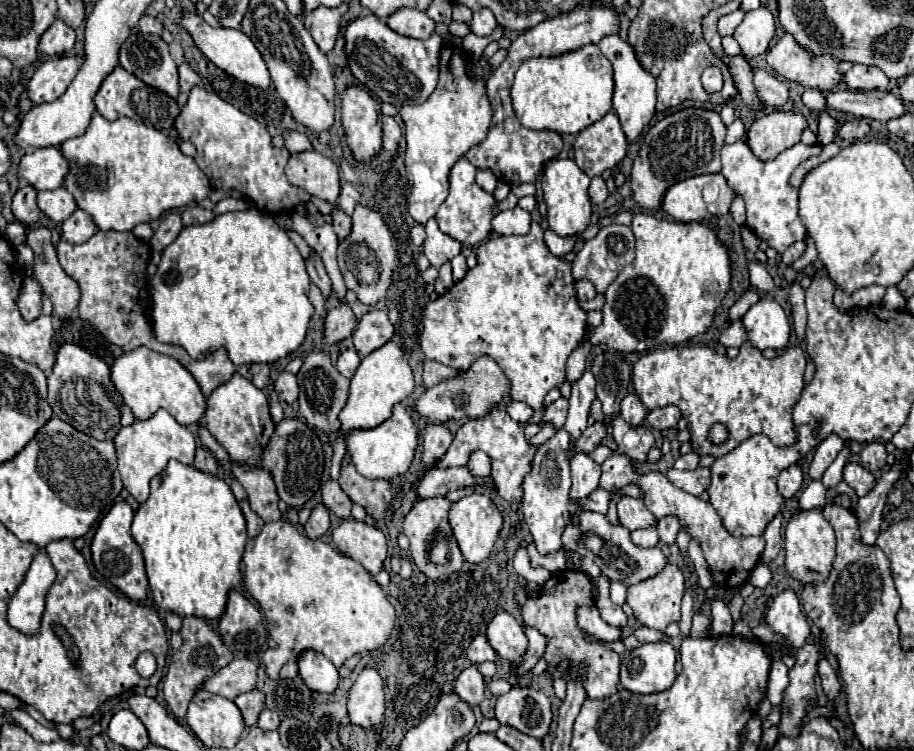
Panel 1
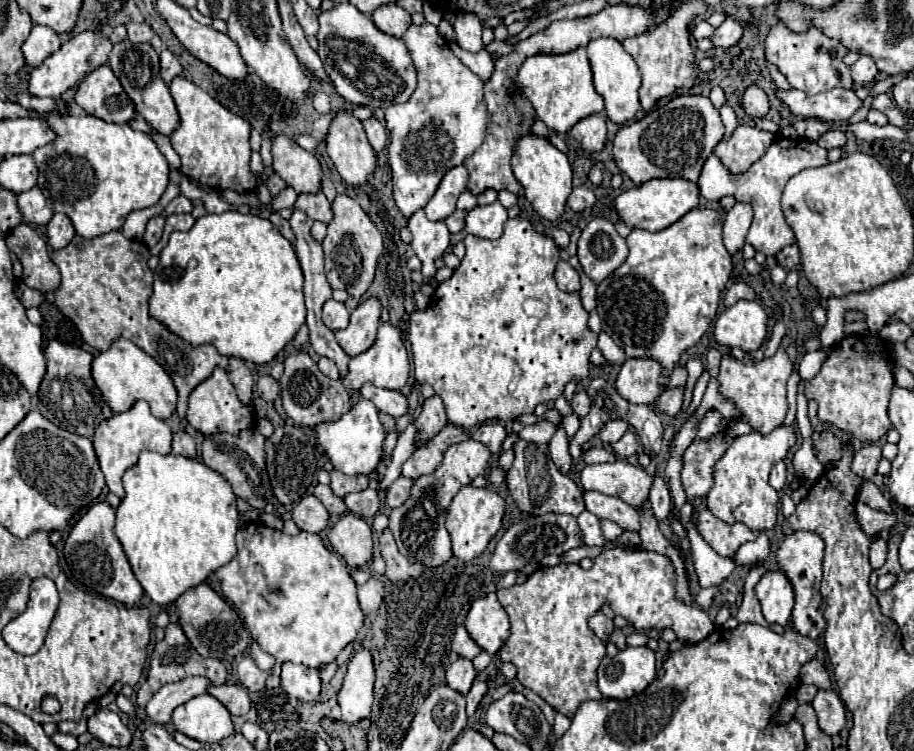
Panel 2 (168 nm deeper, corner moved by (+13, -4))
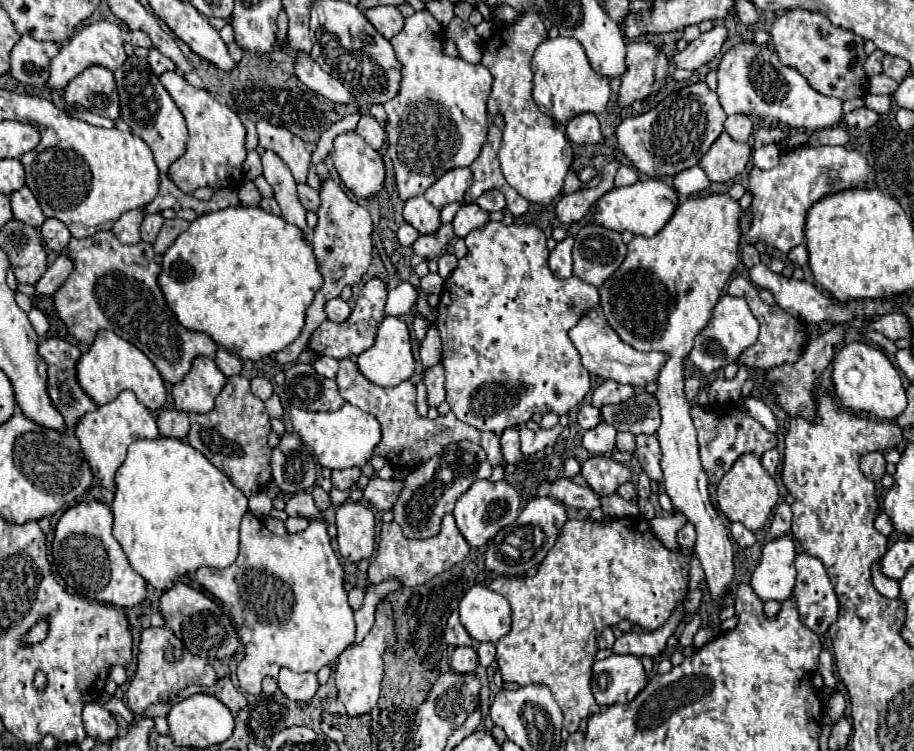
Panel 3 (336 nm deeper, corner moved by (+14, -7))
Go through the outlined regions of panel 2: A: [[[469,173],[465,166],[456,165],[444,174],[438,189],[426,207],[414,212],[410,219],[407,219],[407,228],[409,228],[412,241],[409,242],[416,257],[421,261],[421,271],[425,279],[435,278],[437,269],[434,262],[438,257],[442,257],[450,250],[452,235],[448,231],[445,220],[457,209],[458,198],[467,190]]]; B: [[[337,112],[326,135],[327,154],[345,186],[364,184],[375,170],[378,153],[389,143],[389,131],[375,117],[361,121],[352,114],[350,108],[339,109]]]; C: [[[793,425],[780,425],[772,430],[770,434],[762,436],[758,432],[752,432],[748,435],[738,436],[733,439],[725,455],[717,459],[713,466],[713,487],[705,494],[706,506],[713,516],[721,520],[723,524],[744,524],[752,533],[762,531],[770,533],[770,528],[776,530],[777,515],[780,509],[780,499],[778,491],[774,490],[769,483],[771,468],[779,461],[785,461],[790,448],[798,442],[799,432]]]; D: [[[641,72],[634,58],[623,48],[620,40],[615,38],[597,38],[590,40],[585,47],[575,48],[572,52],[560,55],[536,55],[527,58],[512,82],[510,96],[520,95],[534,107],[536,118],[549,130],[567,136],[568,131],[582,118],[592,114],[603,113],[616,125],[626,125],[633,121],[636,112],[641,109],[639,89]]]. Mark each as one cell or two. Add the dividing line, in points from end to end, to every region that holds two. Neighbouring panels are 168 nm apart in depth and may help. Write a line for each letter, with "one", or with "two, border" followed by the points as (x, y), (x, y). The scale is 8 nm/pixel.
A: two, border (423, 208), (425, 215), (429, 219), (444, 221)
B: two, border (362, 121), (361, 124), (367, 141), (377, 153)
C: one
D: two, border (585, 47), (592, 72), (592, 82), (595, 91), (603, 99), (604, 113)

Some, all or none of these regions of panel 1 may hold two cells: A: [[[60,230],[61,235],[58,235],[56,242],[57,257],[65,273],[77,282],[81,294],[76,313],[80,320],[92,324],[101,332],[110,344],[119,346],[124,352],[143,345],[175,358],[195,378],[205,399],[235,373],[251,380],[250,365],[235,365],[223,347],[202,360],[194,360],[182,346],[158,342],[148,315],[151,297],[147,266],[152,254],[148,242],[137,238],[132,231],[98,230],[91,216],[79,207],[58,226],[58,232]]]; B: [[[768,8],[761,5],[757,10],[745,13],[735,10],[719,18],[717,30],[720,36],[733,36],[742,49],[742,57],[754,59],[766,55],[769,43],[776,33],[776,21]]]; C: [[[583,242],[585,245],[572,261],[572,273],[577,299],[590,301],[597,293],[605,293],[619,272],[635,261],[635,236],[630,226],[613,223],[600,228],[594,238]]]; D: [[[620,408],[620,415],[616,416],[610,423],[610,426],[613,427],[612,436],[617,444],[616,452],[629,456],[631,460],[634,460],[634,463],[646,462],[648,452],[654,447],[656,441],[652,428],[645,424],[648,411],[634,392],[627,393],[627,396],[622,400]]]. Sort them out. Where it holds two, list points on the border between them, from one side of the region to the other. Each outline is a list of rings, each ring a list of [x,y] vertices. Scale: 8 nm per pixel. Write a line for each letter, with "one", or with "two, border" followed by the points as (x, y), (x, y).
A: two, border (98, 230), (80, 243), (71, 243), (64, 239), (59, 239)
B: two, border (745, 13), (742, 20), (734, 28), (732, 35)
C: two, border (575, 280), (580, 277), (586, 277), (598, 292)
D: two, border (620, 414), (633, 427), (644, 424)

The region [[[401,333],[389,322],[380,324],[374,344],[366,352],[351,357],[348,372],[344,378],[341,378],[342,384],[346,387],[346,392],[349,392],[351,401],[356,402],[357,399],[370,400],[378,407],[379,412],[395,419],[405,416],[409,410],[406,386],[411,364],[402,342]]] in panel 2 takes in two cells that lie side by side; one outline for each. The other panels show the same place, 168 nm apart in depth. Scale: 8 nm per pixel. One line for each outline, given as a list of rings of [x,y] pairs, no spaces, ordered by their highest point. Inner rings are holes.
[[[389,322],[380,324],[374,344],[366,352],[351,357],[348,372],[344,378],[341,378],[342,384],[346,387],[346,392],[349,392],[351,401],[356,402],[357,399],[361,399],[360,390],[365,384],[373,384],[373,386],[385,388],[385,390],[406,392],[411,364],[402,342],[401,333],[398,328],[391,326]]]
[[[365,384],[360,390],[361,399],[370,400],[378,407],[379,412],[398,419],[408,413],[409,405],[406,392],[385,390],[373,384]]]

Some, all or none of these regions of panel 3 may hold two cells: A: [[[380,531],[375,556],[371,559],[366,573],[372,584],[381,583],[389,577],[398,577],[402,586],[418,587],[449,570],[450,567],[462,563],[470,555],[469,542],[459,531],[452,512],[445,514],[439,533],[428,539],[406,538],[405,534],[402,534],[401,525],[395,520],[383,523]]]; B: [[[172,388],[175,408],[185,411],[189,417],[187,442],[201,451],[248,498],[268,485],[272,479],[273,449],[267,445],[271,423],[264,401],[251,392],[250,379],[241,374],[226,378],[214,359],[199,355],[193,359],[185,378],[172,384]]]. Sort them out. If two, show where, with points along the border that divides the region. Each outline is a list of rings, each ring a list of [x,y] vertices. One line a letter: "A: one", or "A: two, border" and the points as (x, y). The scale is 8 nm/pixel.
A: one
B: two, border (227, 378), (214, 398), (214, 404), (210, 410), (203, 413), (192, 411), (188, 414)

